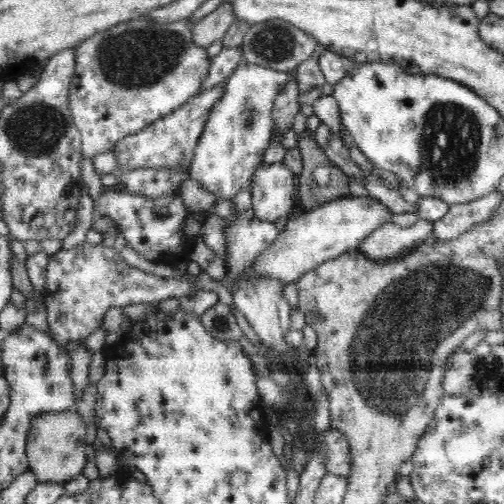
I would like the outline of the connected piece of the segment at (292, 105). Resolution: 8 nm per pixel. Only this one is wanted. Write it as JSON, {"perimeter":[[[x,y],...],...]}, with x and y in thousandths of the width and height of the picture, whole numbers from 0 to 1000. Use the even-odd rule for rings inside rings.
{"perimeter":[[[575,139],[571,149],[575,149],[575,159],[567,163],[565,179],[552,187],[542,216],[542,240],[546,246],[542,278],[548,286],[556,286],[563,262],[579,254],[583,230],[595,220],[593,192],[597,187],[595,177],[591,177],[589,151],[585,151],[583,139]]]}

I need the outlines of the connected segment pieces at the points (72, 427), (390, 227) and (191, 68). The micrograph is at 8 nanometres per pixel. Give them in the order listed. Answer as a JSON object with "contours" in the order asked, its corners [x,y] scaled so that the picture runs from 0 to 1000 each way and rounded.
{"contours":[[[[151,813],[91,817],[63,833],[54,871],[58,933],[67,938],[73,958],[127,962],[165,940],[171,907],[171,839]]],[[[829,435],[810,450],[794,450],[780,440],[766,440],[754,452],[746,452],[740,464],[728,470],[724,480],[710,488],[710,498],[722,502],[730,514],[778,510],[798,496],[819,496],[831,482],[857,472],[859,438]]],[[[274,36],[254,42],[254,48],[246,44],[206,63],[194,63],[151,89],[137,216],[161,266],[167,312],[187,312],[190,306],[218,300],[234,278],[286,258],[290,250],[345,222],[399,183],[419,119],[409,95],[397,95],[383,85],[381,56],[385,50],[375,48],[371,38],[317,48],[298,38]]]]}

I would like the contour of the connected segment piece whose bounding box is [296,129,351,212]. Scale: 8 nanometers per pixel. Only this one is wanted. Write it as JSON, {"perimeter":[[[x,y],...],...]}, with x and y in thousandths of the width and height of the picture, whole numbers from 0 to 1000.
{"perimeter":[[[609,256],[589,274],[589,286],[599,310],[599,341],[587,349],[587,393],[601,409],[603,421],[639,409],[645,401],[696,389],[690,379],[690,347],[677,339],[647,308],[641,294],[631,290],[625,268],[613,268]]]}

